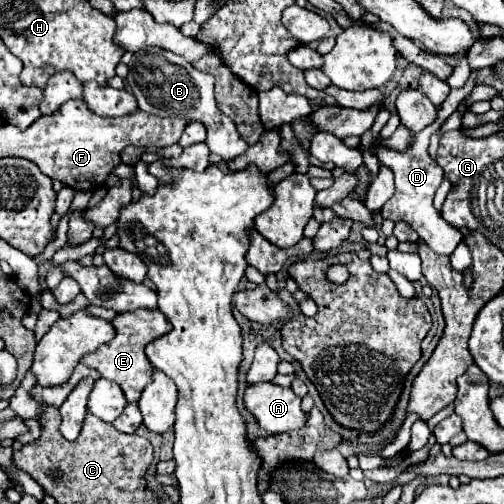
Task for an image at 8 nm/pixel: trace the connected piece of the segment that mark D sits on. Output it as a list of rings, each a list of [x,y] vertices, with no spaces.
[[[472,70],[466,84],[460,88],[451,88],[448,98],[442,104],[438,111],[438,115],[434,124],[424,128],[422,132],[416,134],[416,140],[414,144],[406,150],[406,152],[396,152],[396,150],[390,150],[390,148],[382,148],[380,150],[380,164],[392,168],[394,172],[394,182],[396,182],[396,192],[394,196],[382,206],[380,214],[382,218],[388,218],[388,220],[394,220],[394,222],[406,222],[408,226],[412,226],[418,236],[438,254],[452,254],[454,248],[458,246],[458,242],[462,242],[462,234],[458,228],[452,228],[452,224],[448,224],[434,208],[432,200],[434,200],[434,194],[438,190],[438,186],[442,184],[442,168],[430,160],[428,156],[428,142],[430,142],[430,136],[442,126],[442,124],[448,119],[448,117],[457,110],[462,100],[467,97],[475,86],[476,70]]]

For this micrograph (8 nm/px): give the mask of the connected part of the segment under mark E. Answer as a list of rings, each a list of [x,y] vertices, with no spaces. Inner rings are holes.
[[[140,308],[140,310],[132,310],[132,312],[122,312],[122,314],[116,314],[112,320],[112,326],[116,330],[116,336],[114,340],[110,340],[108,344],[102,344],[96,352],[84,356],[80,362],[86,364],[88,368],[94,368],[100,372],[102,378],[106,380],[112,380],[116,382],[126,400],[128,402],[136,402],[144,390],[146,384],[150,384],[150,372],[152,372],[152,366],[144,354],[144,348],[148,342],[164,336],[168,330],[172,330],[168,318],[160,312],[160,310],[148,310],[148,308]]]

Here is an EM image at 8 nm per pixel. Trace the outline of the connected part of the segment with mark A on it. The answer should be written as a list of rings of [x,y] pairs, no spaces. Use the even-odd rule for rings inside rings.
[[[274,382],[248,386],[244,404],[258,426],[270,434],[298,430],[306,422],[306,414],[300,410],[300,398],[290,388],[282,388]]]

